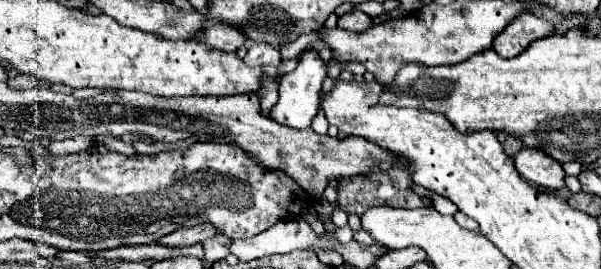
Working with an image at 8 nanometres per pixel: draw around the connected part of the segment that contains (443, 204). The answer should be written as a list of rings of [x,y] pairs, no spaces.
[[[424,191],[422,195],[424,195],[424,197],[430,197],[433,208],[443,215],[453,216],[458,213],[458,207],[450,200],[442,199],[442,197],[438,197],[438,195],[432,195],[432,193],[428,193],[428,191]]]

